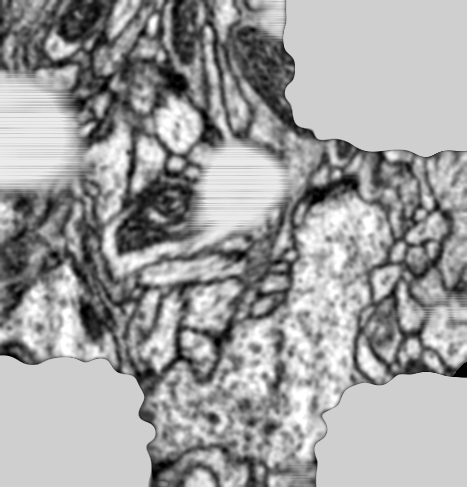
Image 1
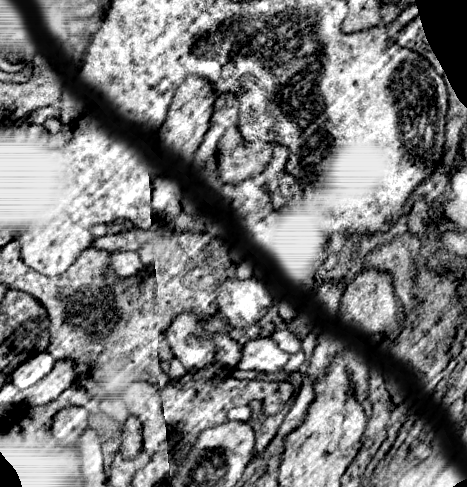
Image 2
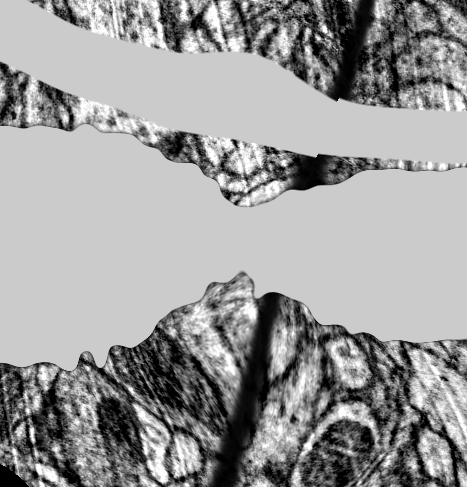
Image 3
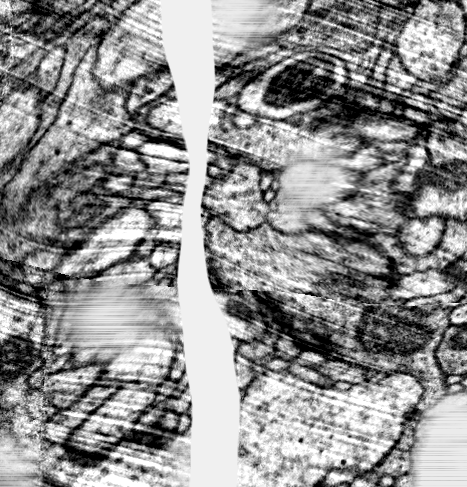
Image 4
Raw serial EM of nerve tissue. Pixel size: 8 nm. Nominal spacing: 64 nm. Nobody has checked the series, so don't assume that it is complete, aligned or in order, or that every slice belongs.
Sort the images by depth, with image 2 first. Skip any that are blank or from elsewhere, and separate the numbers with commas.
2, 4, 3, 1

